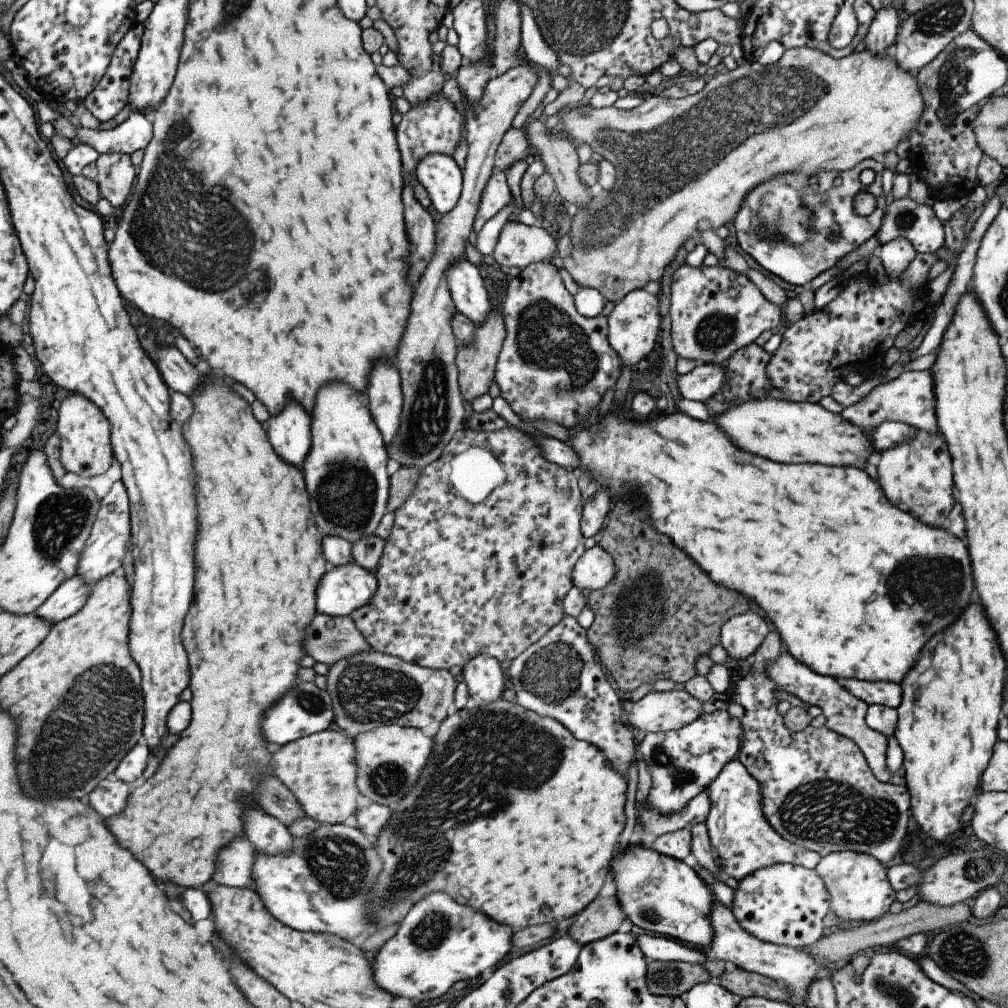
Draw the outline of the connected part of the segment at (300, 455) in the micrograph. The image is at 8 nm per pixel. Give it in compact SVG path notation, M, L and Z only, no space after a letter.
M298 401L287 402L282 412L269 415L265 429L276 454L301 470L312 444L311 414Z

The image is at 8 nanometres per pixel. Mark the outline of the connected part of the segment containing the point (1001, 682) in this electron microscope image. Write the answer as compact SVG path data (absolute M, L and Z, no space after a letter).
M978 600L970 602L956 624L950 624L926 642L914 668L899 682L903 691L897 708L895 739L904 754L904 776L911 794L911 814L918 828L940 842L946 841L961 826L961 814L966 806L973 804L976 789L980 788L978 782L988 766L994 743L999 739L997 728L1003 712L1002 700L1006 700L1006 683L1006 659L996 632L984 616L984 608Z

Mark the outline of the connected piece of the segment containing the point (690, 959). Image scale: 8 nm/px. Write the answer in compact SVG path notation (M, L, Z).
M640 935L637 945L645 958L652 961L682 961L693 965L702 965L706 960L706 951L685 945L665 936Z

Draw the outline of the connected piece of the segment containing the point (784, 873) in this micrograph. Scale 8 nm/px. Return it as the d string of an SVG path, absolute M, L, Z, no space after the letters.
M790 863L773 864L747 874L737 883L738 885L733 889L731 911L737 918L738 924L758 940L795 949L805 949L812 946L826 933L823 921L830 912L830 893L815 869L807 869Z

